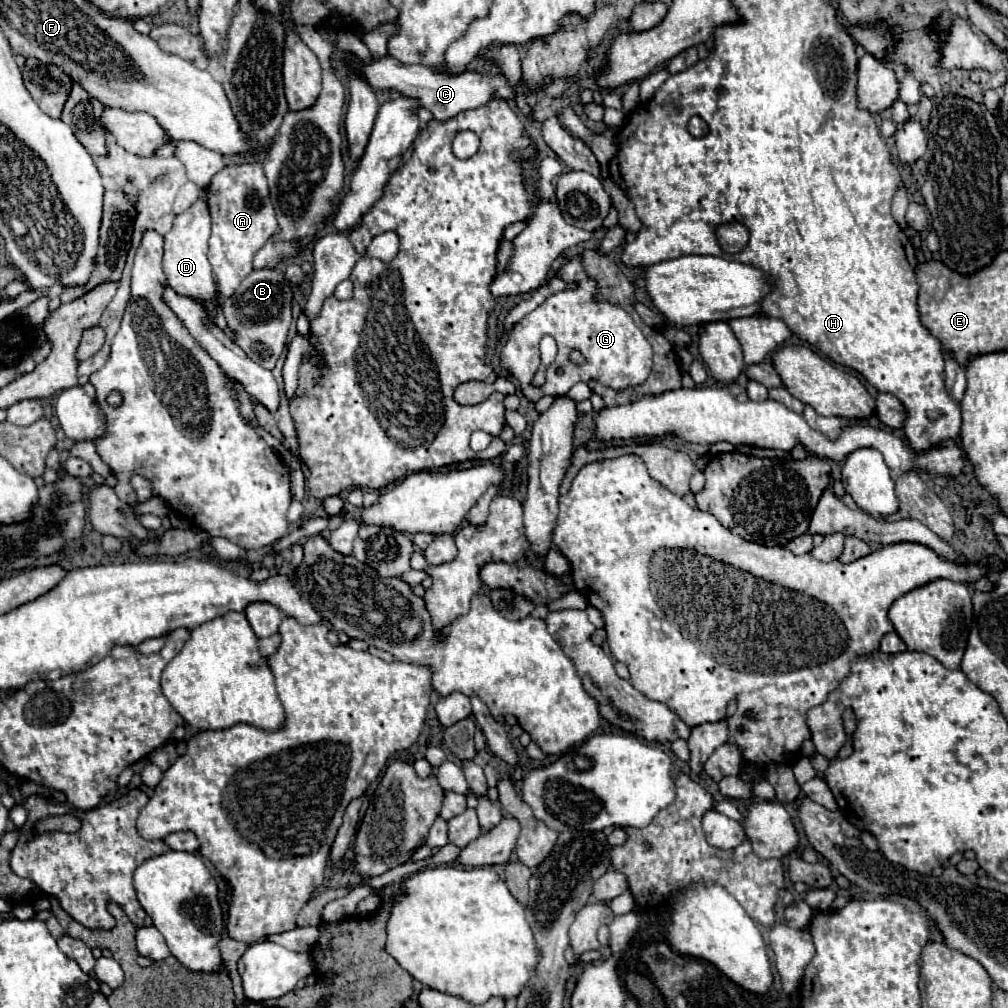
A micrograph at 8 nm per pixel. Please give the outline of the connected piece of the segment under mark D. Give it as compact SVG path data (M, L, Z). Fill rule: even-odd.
M198 200L186 212L174 218L172 230L164 236L164 274L168 286L176 294L190 294L190 298L198 298L198 302L206 302L206 318L214 322L218 308L218 286L208 262L208 240L210 240L208 204Z

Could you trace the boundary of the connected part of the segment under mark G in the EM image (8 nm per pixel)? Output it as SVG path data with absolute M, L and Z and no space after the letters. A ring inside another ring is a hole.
M580 256L564 264L556 272L556 276L564 282L576 284L576 288L546 298L546 302L542 302L534 312L526 314L512 328L506 346L500 350L502 370L518 382L520 392L528 398L530 404L536 404L544 396L564 396L576 382L582 380L598 380L614 390L642 384L652 370L652 346L634 324L632 316L622 306L596 298L598 286L594 286L594 278L586 278ZM544 334L550 334L556 340L558 354L556 360L548 366L546 384L542 388L534 388L530 382L540 368L540 340ZM574 348L580 350L586 358L582 366L574 366L568 360L568 354ZM558 368L562 368L564 372L556 374Z

